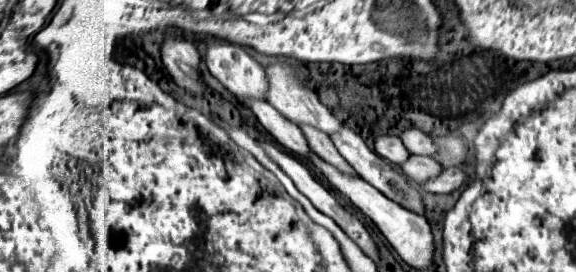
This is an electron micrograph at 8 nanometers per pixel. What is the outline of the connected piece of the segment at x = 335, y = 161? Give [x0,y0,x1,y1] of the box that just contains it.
[301,126,359,176]

